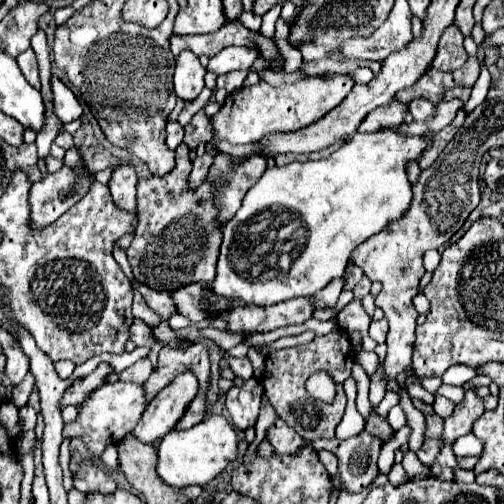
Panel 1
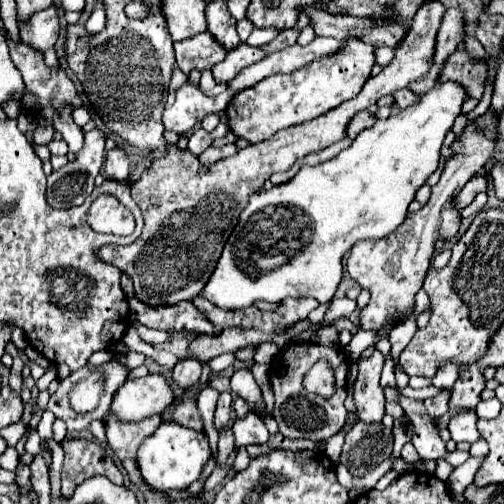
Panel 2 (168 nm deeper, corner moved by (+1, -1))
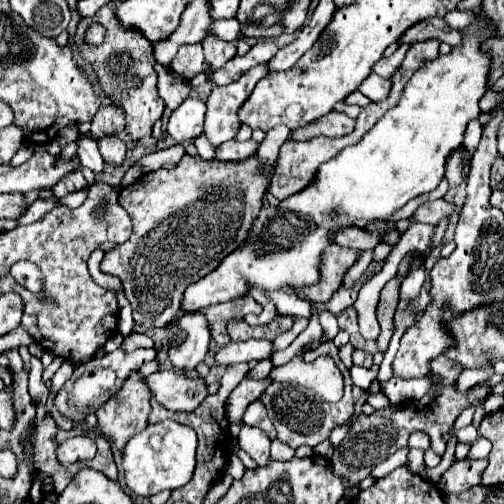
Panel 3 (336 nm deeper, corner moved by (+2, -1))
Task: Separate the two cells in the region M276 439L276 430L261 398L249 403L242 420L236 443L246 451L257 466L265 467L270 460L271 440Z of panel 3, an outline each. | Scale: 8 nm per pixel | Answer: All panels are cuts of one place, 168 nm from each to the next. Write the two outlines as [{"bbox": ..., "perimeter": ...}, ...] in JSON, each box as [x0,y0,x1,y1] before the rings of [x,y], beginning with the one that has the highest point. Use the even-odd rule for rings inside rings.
[{"bbox":[242,398,276,440],"perimeter":[[[261,398],[249,403],[242,420],[242,424],[261,428],[270,440],[276,439],[276,430],[271,418],[268,417],[267,408]]]},{"bbox":[236,424,271,467],"perimeter":[[[241,424],[236,443],[240,450],[246,451],[255,460],[257,466],[265,467],[270,460],[271,440],[261,428]]]}]

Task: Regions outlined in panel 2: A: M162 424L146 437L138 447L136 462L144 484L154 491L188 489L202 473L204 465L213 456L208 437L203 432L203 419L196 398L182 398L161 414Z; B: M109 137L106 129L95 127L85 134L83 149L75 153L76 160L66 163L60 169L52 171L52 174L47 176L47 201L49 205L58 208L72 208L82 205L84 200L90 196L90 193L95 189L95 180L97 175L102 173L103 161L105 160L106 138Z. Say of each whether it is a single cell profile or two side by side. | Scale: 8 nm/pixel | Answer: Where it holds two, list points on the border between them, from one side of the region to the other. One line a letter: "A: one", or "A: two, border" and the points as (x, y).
A: two, border (163, 421), (175, 421), (183, 426), (188, 426), (202, 432)
B: one

